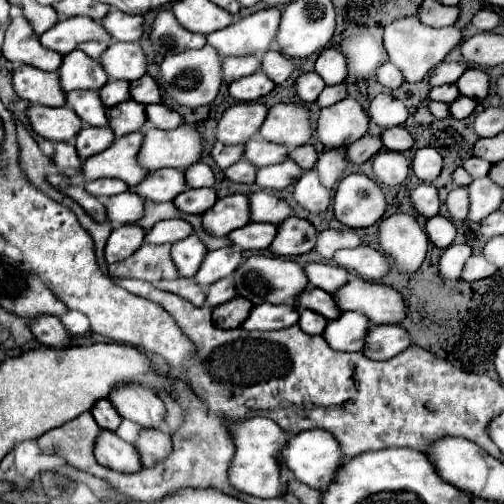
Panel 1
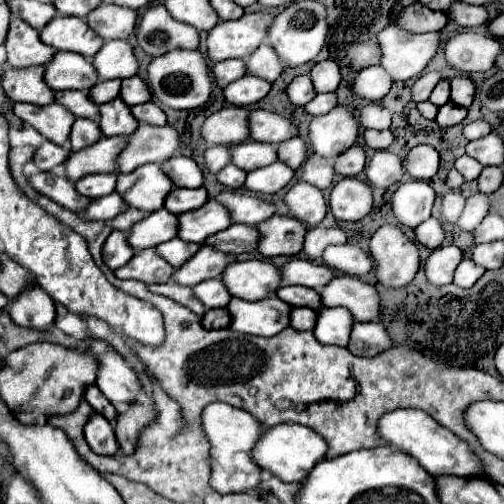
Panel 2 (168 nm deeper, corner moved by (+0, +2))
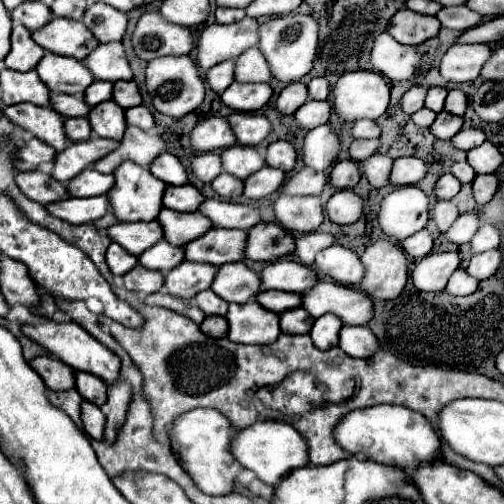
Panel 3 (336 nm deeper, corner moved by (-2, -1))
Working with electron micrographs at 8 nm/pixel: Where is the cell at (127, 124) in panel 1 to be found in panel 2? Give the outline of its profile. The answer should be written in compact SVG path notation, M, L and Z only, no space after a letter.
M120 97L100 105L100 131L102 131L102 135L106 135L106 137L130 135L136 131L136 127L138 127L138 121L134 119L134 115L130 113L130 109L126 107L126 103Z

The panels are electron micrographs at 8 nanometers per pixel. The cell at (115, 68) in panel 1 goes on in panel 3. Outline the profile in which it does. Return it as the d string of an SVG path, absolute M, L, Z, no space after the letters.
M122 42L100 44L84 62L96 80L132 80L132 68L128 64Z

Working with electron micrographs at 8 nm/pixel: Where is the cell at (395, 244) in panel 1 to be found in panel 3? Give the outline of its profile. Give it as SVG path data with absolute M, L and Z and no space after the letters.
M378 240L366 248L360 260L366 266L360 286L370 298L392 300L404 290L408 282L408 258L398 244Z

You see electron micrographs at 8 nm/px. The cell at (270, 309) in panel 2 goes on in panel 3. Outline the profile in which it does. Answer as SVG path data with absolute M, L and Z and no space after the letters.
M250 300L246 304L230 304L228 338L240 344L272 344L280 336L280 316Z

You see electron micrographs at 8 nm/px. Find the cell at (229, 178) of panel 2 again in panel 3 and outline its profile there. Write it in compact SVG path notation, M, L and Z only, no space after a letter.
M220 174L218 178L214 178L212 182L212 188L226 200L236 200L242 196L242 190L244 190L244 182L230 176L230 174Z

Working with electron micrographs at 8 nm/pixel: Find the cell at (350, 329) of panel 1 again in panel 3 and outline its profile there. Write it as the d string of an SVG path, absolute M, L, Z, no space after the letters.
M324 314L322 318L318 318L310 330L314 346L320 350L328 350L332 346L338 346L340 328L342 328L342 322L338 316L334 318L334 314Z

